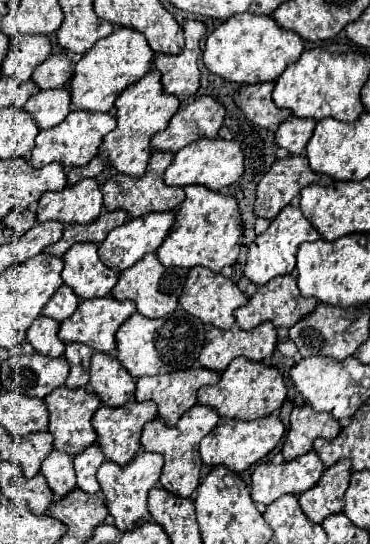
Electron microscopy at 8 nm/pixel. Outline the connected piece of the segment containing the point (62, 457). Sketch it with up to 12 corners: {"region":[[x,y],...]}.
{"region":[[54,449],[42,463],[54,499],[76,487],[72,457]]}

